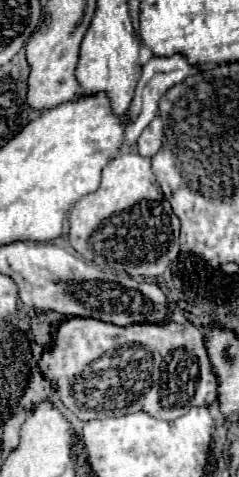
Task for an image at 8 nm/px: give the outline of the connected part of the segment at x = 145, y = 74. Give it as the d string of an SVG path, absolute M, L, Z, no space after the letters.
M172 54L172 56L152 56L146 66L142 66L142 78L138 80L138 88L136 88L136 94L134 94L134 102L128 110L128 118L132 120L132 124L126 128L126 140L124 140L124 146L134 146L138 136L142 134L142 130L152 122L152 118L158 114L158 98L168 90L172 88L174 84L182 82L186 76L192 76L200 72L198 66L192 66L184 54Z

